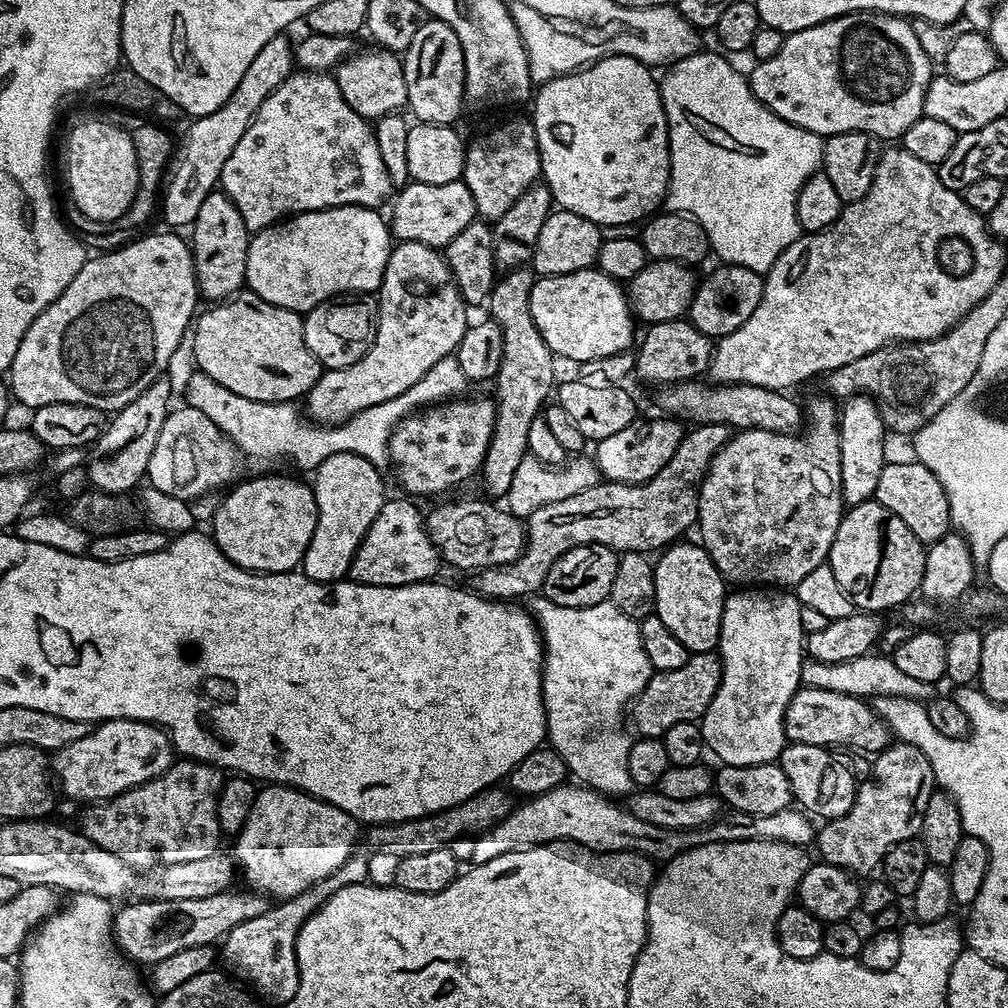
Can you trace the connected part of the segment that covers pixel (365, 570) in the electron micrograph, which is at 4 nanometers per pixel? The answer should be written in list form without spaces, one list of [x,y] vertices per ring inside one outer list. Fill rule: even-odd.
[[[403,499],[385,501],[353,556],[347,579],[370,586],[406,586],[431,581],[435,577],[432,575],[442,568],[440,551],[430,542],[424,528],[425,513],[420,513],[411,499]]]

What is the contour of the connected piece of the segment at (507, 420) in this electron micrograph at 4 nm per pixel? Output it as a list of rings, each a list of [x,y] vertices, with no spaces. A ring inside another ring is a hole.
[[[528,266],[505,271],[492,285],[492,295],[486,301],[486,308],[492,311],[489,312],[491,319],[502,330],[502,362],[494,377],[496,425],[482,465],[484,488],[489,497],[507,497],[517,467],[524,456],[529,455],[530,422],[541,415],[549,399],[547,396],[551,392],[553,395],[557,383],[554,353],[546,346],[542,334],[538,334],[538,326],[534,326],[530,314],[530,294],[537,279],[536,273]]]

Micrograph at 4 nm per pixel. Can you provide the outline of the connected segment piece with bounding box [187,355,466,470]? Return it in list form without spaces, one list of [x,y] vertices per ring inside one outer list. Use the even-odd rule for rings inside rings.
[[[455,355],[447,356],[442,358],[442,362],[430,366],[430,370],[426,370],[426,374],[422,374],[422,378],[418,378],[418,382],[410,386],[410,390],[398,394],[398,398],[390,398],[390,402],[370,406],[341,424],[325,426],[309,422],[305,413],[296,409],[295,403],[271,404],[258,402],[254,398],[242,398],[242,394],[226,390],[226,386],[214,382],[214,378],[210,378],[205,372],[196,370],[193,373],[188,380],[187,403],[202,410],[202,414],[206,414],[206,418],[210,418],[210,422],[214,422],[218,430],[229,436],[245,457],[280,460],[285,456],[298,467],[309,470],[315,470],[324,459],[339,452],[361,455],[377,466],[387,465],[388,439],[398,421],[413,415],[414,410],[424,410],[437,402],[459,397],[463,393],[460,391],[466,387],[462,366],[458,366]]]

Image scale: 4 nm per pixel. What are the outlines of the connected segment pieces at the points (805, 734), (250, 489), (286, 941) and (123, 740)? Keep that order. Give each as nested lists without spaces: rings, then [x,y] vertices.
[[[802,686],[790,698],[788,709],[784,715],[784,738],[785,741],[806,746],[822,746],[829,750],[836,748],[852,747],[851,751],[856,754],[879,754],[888,747],[890,733],[887,724],[875,710],[875,707],[867,699],[850,694],[842,694],[825,688],[810,688]]]
[[[256,476],[253,480],[243,480],[217,506],[210,529],[212,539],[230,562],[248,572],[291,572],[299,569],[318,526],[319,510],[313,489],[307,483],[304,485],[288,476]]]
[[[357,843],[346,862],[333,875],[319,880],[302,894],[271,905],[257,918],[250,918],[246,922],[239,923],[234,930],[227,933],[221,943],[221,961],[224,960],[230,968],[228,970],[245,985],[250,984],[248,986],[252,987],[253,991],[261,997],[266,996],[280,1006],[290,1001],[297,994],[300,981],[296,944],[302,926],[338,890],[342,890],[348,885],[365,884],[369,881],[370,858],[373,857],[374,852],[375,849],[371,844]]]
[[[105,720],[97,723],[86,734],[86,738],[78,738],[78,742],[74,742],[69,748],[57,751],[54,756],[54,776],[56,768],[56,776],[60,779],[60,788],[72,800],[88,800],[84,802],[103,802],[105,800],[112,800],[118,794],[122,794],[126,790],[130,790],[139,784],[150,782],[154,778],[158,778],[169,768],[174,762],[174,749],[172,747],[172,738],[164,731],[158,724],[147,724],[145,720]]]

